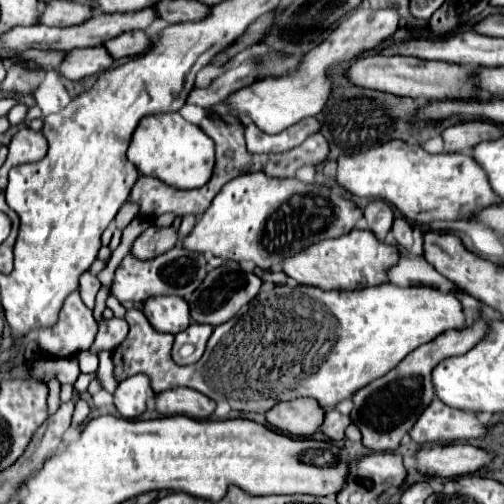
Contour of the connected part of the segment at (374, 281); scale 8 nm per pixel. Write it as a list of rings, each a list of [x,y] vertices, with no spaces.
[[[352,229],[350,233],[336,239],[322,239],[322,243],[312,243],[304,251],[290,255],[282,263],[282,271],[304,285],[316,285],[320,289],[364,289],[372,285],[380,285],[386,279],[386,271],[390,265],[398,261],[398,249],[386,243],[380,243],[372,231]]]

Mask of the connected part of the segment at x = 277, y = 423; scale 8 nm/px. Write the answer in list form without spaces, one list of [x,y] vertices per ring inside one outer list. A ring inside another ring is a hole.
[[[294,399],[288,403],[276,403],[266,413],[268,425],[290,437],[312,437],[318,431],[322,417],[324,411],[314,399]]]

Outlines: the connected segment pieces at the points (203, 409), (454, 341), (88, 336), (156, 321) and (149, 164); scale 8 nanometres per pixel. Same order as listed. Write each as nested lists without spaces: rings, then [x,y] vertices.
[[[176,387],[156,395],[156,411],[160,415],[186,415],[196,419],[208,419],[216,409],[216,403],[198,391]]]
[[[474,319],[472,325],[464,329],[444,331],[434,341],[424,343],[418,349],[414,349],[410,355],[406,355],[398,367],[394,367],[380,379],[356,391],[352,395],[354,409],[350,417],[352,417],[352,423],[362,433],[362,443],[372,451],[394,451],[400,445],[400,439],[418,421],[422,413],[422,399],[424,399],[424,409],[434,399],[434,387],[430,377],[432,369],[446,357],[468,353],[476,343],[480,343],[480,339],[488,333],[488,329],[490,325],[486,319]]]
[[[74,291],[64,301],[58,323],[38,333],[38,343],[46,353],[54,353],[54,357],[70,357],[90,349],[97,330],[93,311],[85,306],[80,295]]]
[[[176,295],[148,299],[144,303],[142,311],[144,311],[146,319],[150,321],[150,325],[160,333],[176,335],[190,325],[188,303]]]
[[[180,113],[150,115],[140,121],[132,135],[128,159],[138,167],[140,173],[152,175],[170,187],[198,189],[212,177],[214,143],[198,125],[188,123]]]

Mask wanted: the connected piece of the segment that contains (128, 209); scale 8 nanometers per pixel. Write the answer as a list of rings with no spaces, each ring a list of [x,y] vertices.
[[[126,203],[126,207],[122,207],[122,209],[118,211],[118,215],[116,215],[116,219],[114,219],[114,227],[122,231],[122,229],[124,229],[132,219],[134,219],[134,213],[136,213],[134,207]]]

